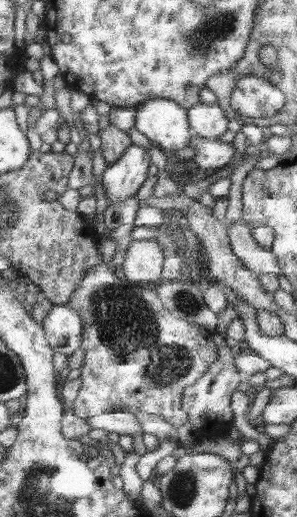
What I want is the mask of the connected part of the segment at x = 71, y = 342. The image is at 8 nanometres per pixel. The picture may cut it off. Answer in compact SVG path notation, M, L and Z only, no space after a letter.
M55 305L46 319L43 319L48 345L54 351L72 355L82 347L84 324L81 315L69 305Z

